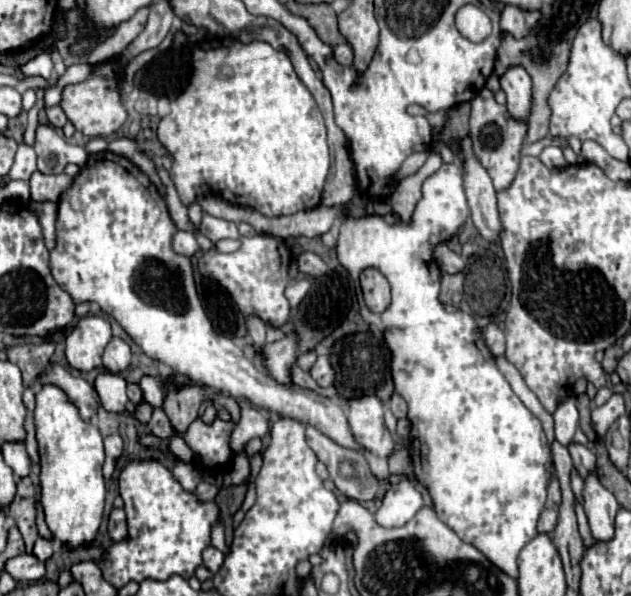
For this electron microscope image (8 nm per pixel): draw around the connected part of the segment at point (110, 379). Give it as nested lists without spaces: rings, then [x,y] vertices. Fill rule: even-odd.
[[[112,372],[98,374],[94,380],[94,388],[98,392],[104,410],[124,412],[128,396],[126,396],[126,380],[120,374],[112,374]]]

